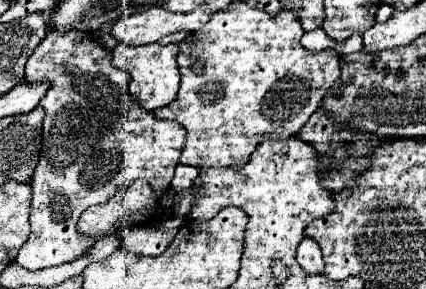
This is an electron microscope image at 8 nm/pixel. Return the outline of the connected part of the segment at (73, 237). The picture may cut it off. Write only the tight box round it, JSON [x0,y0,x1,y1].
[17,28,185,270]

